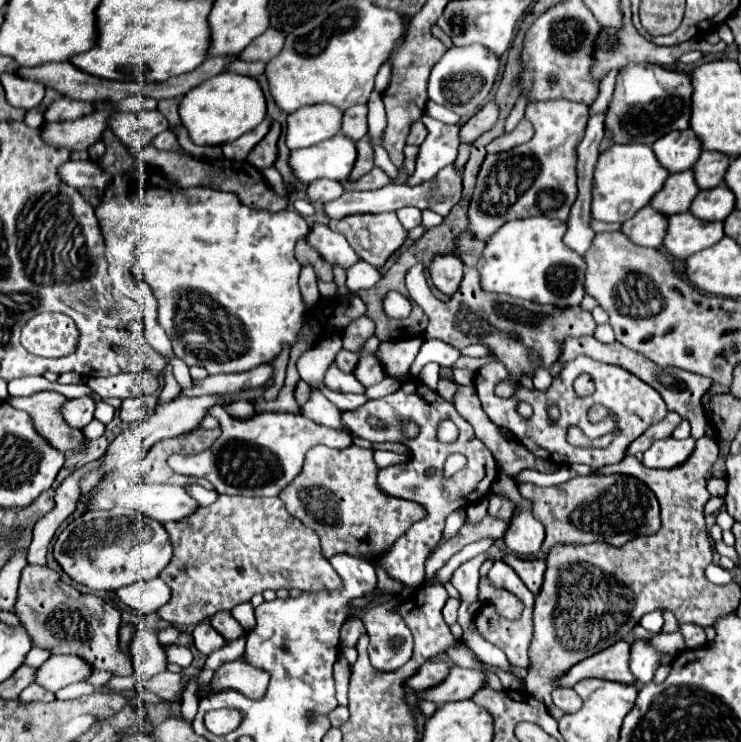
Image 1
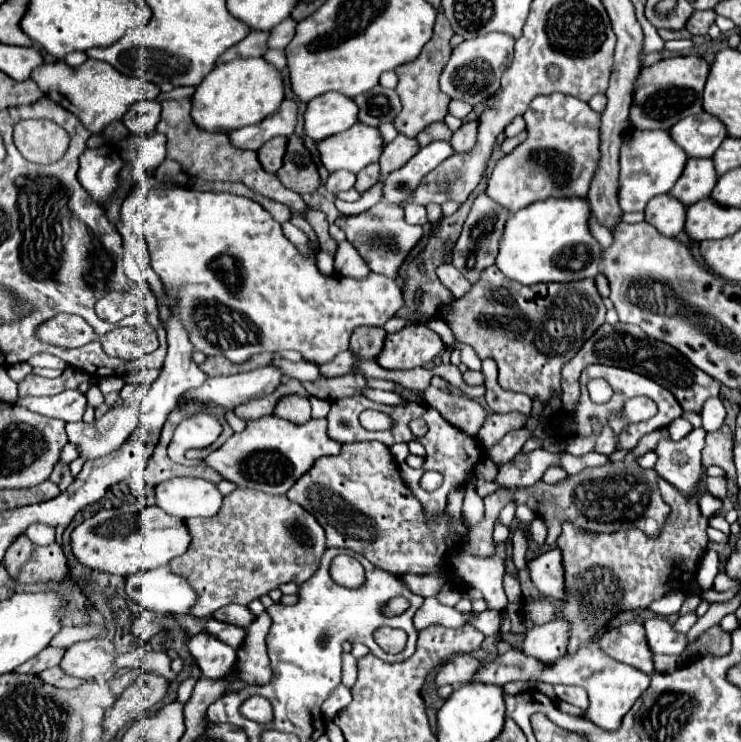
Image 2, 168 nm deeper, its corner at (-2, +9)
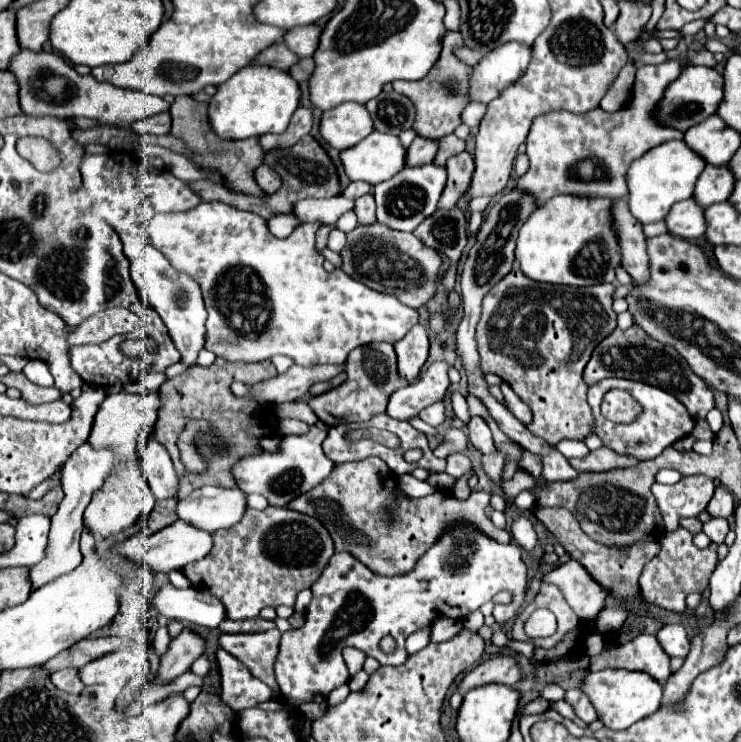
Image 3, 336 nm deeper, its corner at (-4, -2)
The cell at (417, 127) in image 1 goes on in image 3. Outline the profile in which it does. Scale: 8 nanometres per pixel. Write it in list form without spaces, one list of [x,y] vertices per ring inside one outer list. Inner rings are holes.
[[[445,135],[443,139],[437,141],[437,145],[439,145],[439,149],[437,149],[437,155],[433,159],[435,165],[445,165],[449,157],[453,157],[465,149],[465,141],[457,139],[455,135]]]

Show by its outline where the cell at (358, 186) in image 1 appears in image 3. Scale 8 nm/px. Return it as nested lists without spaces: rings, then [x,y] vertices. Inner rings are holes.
[[[415,137],[413,143],[407,149],[405,155],[405,165],[407,167],[417,167],[417,165],[425,165],[431,163],[435,157],[435,143],[431,139],[423,139],[423,137]]]

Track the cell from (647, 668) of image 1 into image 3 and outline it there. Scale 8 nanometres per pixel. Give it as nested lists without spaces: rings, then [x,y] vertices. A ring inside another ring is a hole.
[[[663,625],[657,633],[657,641],[671,657],[685,659],[689,653],[689,637],[683,625]]]

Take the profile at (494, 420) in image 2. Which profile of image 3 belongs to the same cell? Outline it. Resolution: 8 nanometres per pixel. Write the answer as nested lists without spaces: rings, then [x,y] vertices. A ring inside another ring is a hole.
[[[515,267],[505,279],[501,279],[483,299],[483,315],[477,323],[475,341],[481,357],[481,371],[499,375],[511,385],[511,389],[531,407],[533,421],[527,429],[549,445],[557,445],[561,439],[583,441],[591,431],[593,415],[587,405],[587,385],[581,377],[593,349],[603,341],[613,329],[617,315],[611,309],[615,285],[599,283],[591,287],[559,287],[549,283],[531,283]]]

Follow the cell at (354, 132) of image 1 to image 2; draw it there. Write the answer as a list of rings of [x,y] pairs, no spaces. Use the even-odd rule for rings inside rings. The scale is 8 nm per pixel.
[[[373,86],[369,92],[363,92],[355,98],[359,106],[359,122],[367,126],[379,126],[385,122],[393,122],[393,118],[401,112],[401,100],[395,90]]]

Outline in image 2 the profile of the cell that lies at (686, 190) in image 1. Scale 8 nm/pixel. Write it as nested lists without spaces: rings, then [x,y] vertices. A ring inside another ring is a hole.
[[[691,158],[683,170],[683,176],[671,190],[671,196],[679,198],[685,206],[695,204],[697,200],[709,198],[711,190],[717,184],[715,164],[709,158]]]

